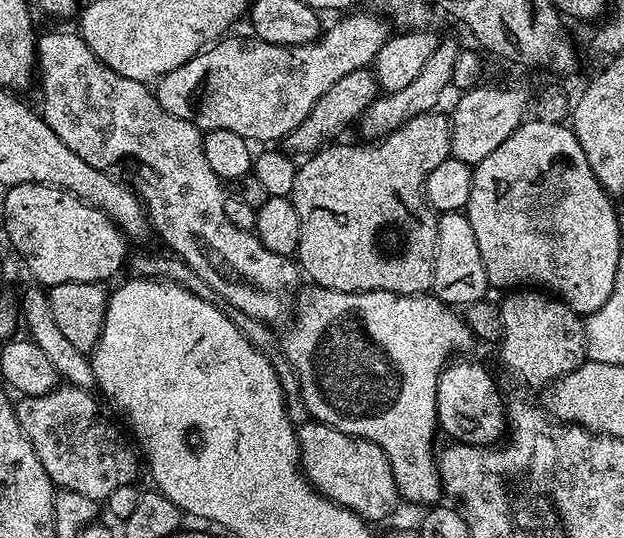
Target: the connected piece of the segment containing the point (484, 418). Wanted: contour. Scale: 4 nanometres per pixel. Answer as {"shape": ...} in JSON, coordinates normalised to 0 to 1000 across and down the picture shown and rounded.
{"shape":[[[731,665],[712,678],[702,703],[699,734],[700,786],[726,820],[740,825],[793,829],[809,816],[814,799],[811,743],[801,738],[795,706],[763,669]]]}

